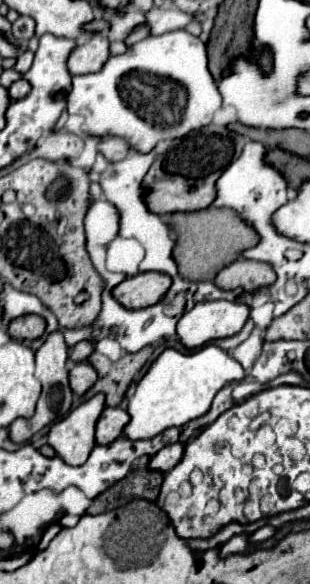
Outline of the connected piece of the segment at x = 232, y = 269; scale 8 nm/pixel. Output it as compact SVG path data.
M240 256L216 274L214 284L222 290L234 290L240 286L248 292L254 292L262 286L272 284L274 280L276 280L276 274L272 272L270 264L248 260L248 258Z

